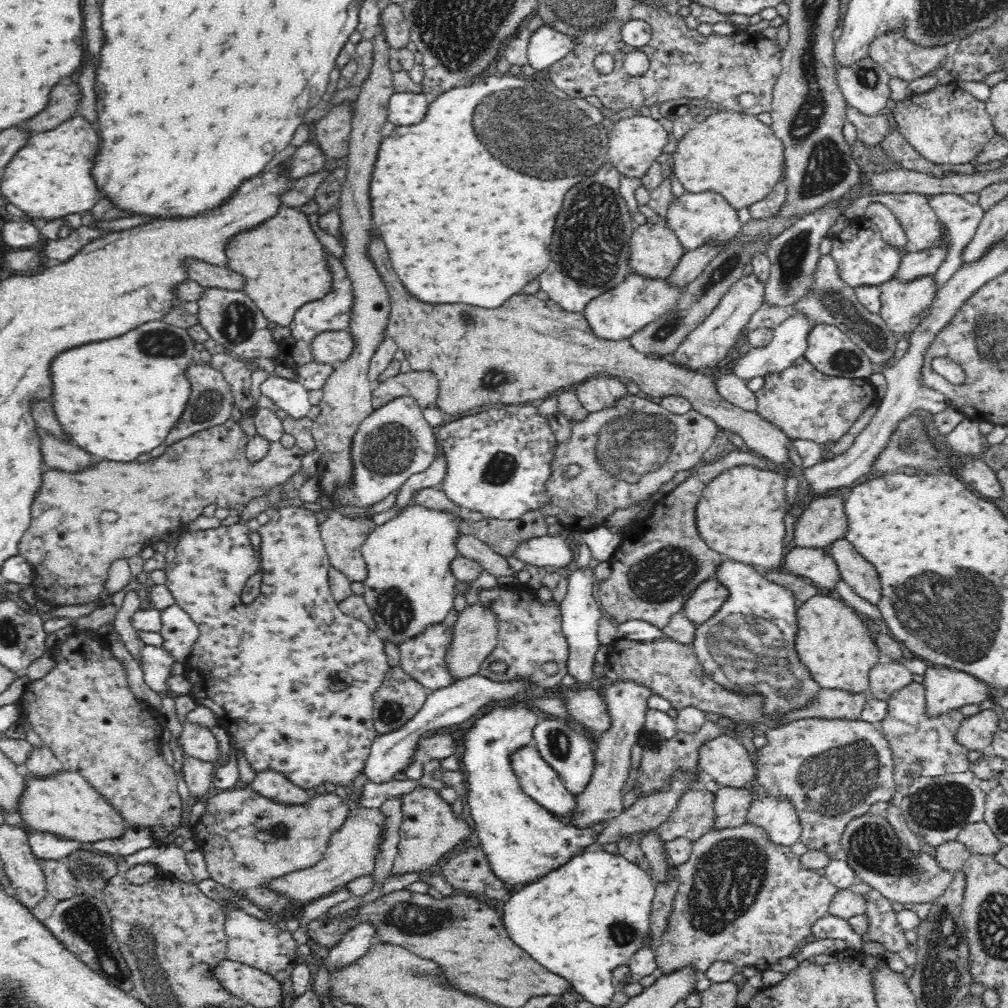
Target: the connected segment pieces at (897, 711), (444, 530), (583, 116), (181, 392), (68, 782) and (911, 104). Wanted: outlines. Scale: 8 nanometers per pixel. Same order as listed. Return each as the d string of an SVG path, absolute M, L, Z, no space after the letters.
M912 682L905 688L894 692L892 695L889 696L887 700L887 706L889 710L886 719L884 721L881 721L878 726L881 729L883 736L886 738L889 748L891 749L893 762L898 762L898 764L894 763L894 770L896 770L896 772L900 770L900 774L902 774L902 776L904 776L904 774L912 774L913 777L909 777L909 780L911 778L913 779L914 777L936 777L952 773L968 772L968 770L971 770L970 758L968 758L970 750L966 746L963 746L958 740L958 730L960 730L960 726L962 726L962 724L967 720L966 716L964 716L964 714L962 714L959 709L950 710L950 712L946 712L946 714L938 714L938 716L931 716L931 714L929 713L929 706L927 706L925 693L926 690L924 683L920 684L920 682Z
M406 505L397 515L374 527L361 546L368 565L363 597L370 607L382 638L399 644L421 633L430 623L443 621L454 607L459 580L452 573L452 560L458 558L458 538L463 520L450 509Z
M503 75L478 77L472 83L454 87L442 92L428 107L422 122L412 126L397 126L392 134L383 137L378 151L378 160L372 176L370 196L374 224L386 242L390 262L404 282L404 286L420 300L434 304L470 304L480 308L496 308L508 296L520 292L528 282L542 274L550 266L550 252L544 250L554 234L554 222L562 210L562 198L586 177L594 176L599 168L610 161L610 130L614 123L610 120L612 110L604 104L590 104L590 100L575 99L564 94L551 82L543 82L537 76Z
M156 320L116 340L88 344L86 348L66 352L66 356L58 356L58 360L54 360L54 410L60 424L80 448L106 460L132 462L140 454L150 452L160 446L178 424L190 400L192 385L186 370L198 355L196 343L186 329L171 321Z
M62 770L52 778L28 778L28 786L20 798L22 821L35 831L53 833L64 839L89 846L102 840L116 840L131 828L125 817L82 775Z
M956 82L938 84L922 94L911 93L903 101L897 101L893 114L896 127L906 140L920 155L936 164L974 161L995 133L984 103L961 89Z

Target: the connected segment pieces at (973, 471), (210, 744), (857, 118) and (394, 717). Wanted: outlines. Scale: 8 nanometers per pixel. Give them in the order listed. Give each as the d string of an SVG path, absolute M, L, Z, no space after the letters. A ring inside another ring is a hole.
M975 458L962 466L962 477L966 483L974 487L978 494L986 498L1001 498L1004 494L1002 483L997 478L996 472L982 459Z
M178 716L178 720L184 726L178 743L185 756L194 756L206 761L216 761L222 756L220 740L212 729L200 722L190 722L186 716Z
M848 105L845 112L845 120L856 128L857 139L864 146L880 145L880 142L890 134L890 126L884 114L866 116L857 108Z
M401 666L390 667L373 698L373 720L379 735L410 720L424 705L428 692Z

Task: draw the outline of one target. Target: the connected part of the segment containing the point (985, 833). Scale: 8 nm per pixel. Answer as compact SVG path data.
M985 822L968 824L957 834L957 840L971 853L994 855L1004 845Z

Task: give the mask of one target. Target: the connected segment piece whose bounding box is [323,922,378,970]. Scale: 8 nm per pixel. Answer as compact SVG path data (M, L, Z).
M359 922L346 929L340 940L329 950L329 956L323 960L327 970L351 963L360 958L368 945L376 940L376 925L370 922Z

